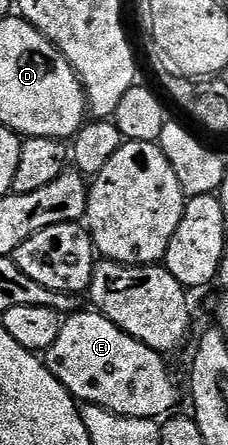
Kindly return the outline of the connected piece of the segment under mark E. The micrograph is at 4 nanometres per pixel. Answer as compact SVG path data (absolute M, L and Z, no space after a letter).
M77 310L61 322L58 341L54 341L46 352L49 373L72 394L73 399L84 405L96 403L116 415L159 420L175 412L180 395L164 364L165 356L130 337L99 311L87 310Z

